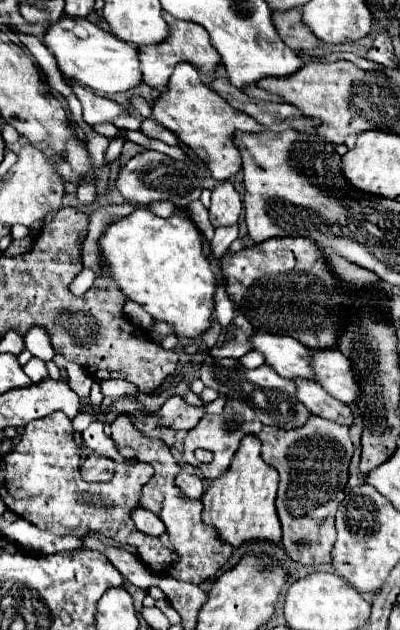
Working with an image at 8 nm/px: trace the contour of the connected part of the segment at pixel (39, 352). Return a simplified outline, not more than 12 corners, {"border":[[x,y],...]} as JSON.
{"border":[[31,328],[25,334],[25,348],[39,360],[51,362],[47,332]]}

